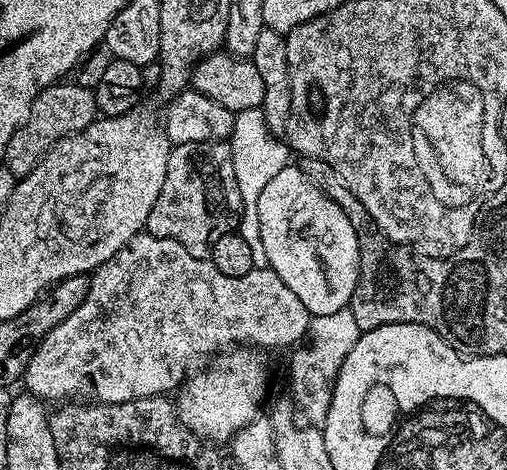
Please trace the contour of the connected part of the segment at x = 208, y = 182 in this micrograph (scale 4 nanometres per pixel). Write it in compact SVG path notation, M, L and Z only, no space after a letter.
M228 143L178 144L169 153L163 190L151 206L145 227L148 235L179 242L195 258L208 260L215 242L234 231L242 216L238 169L231 162Z

